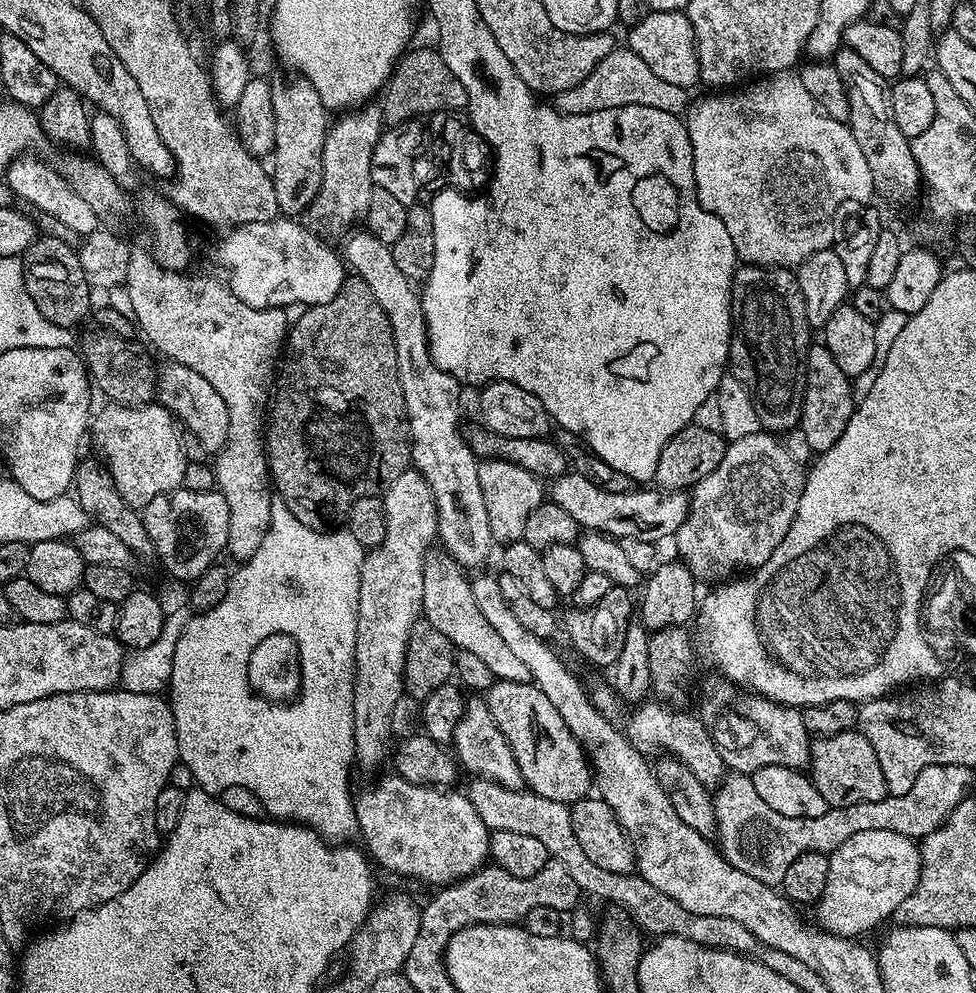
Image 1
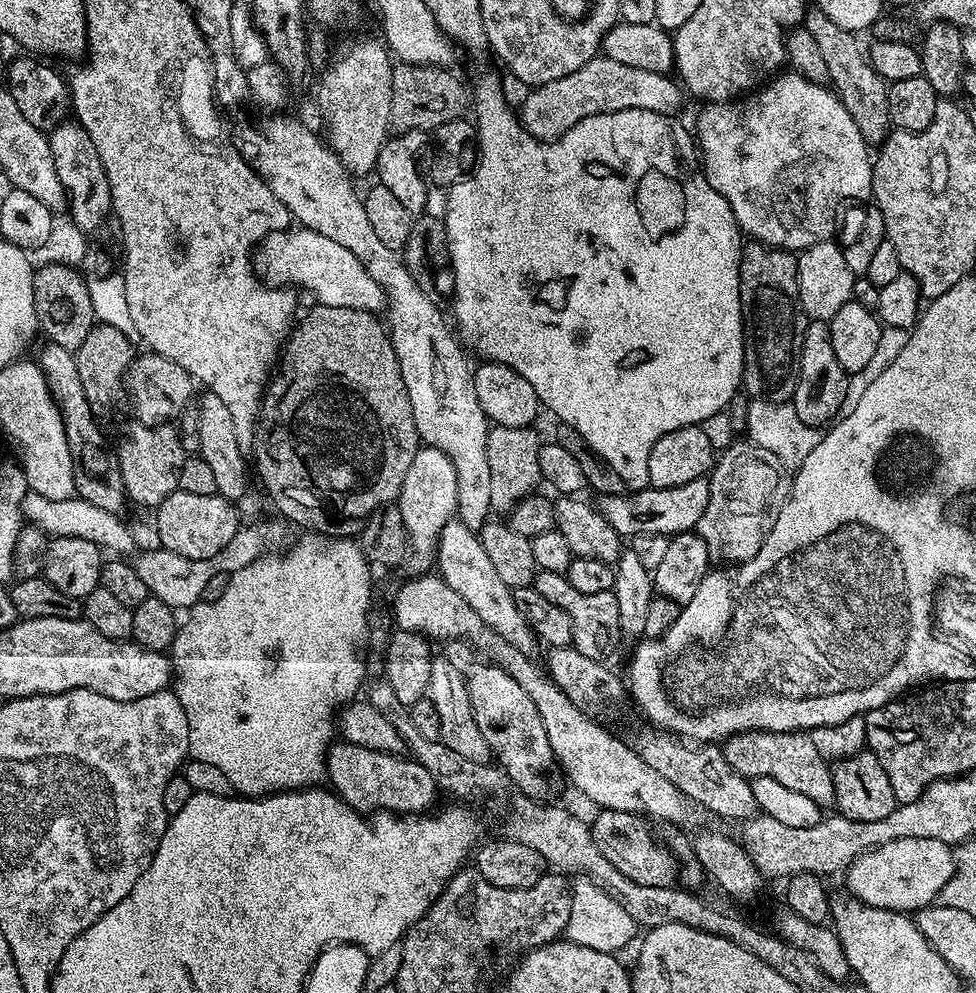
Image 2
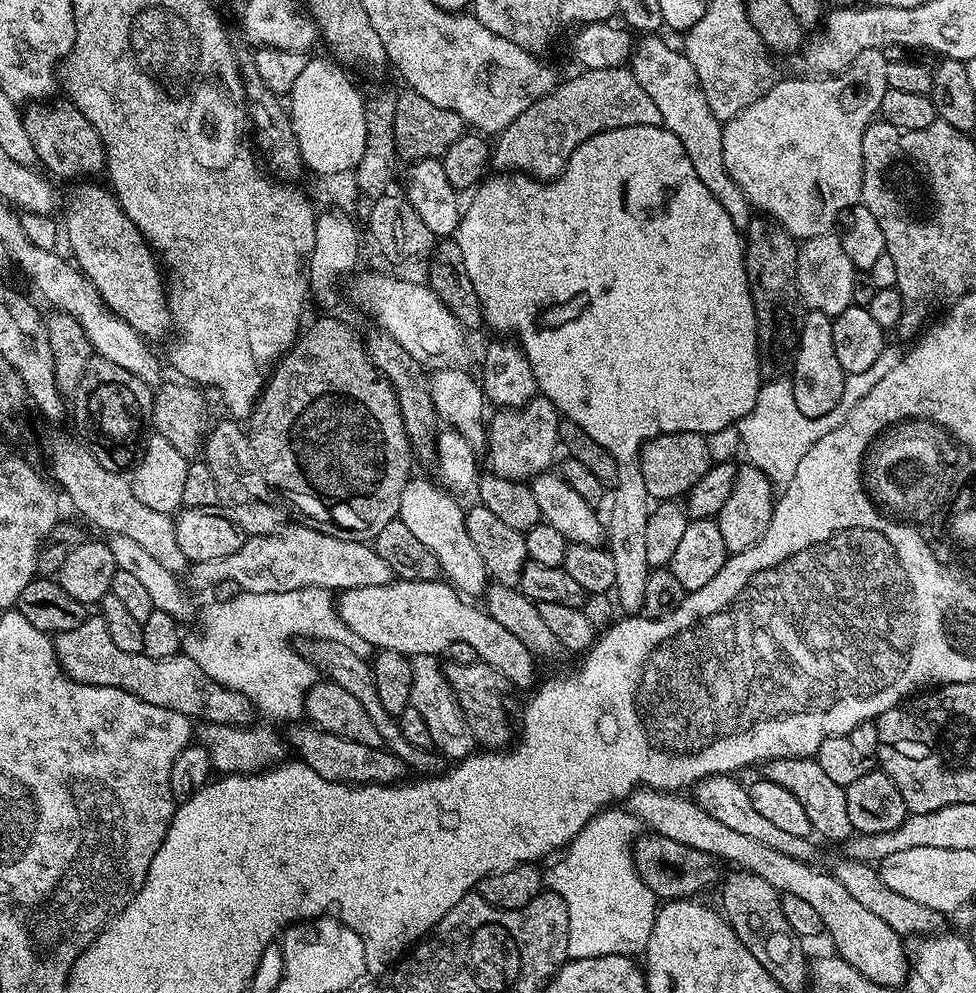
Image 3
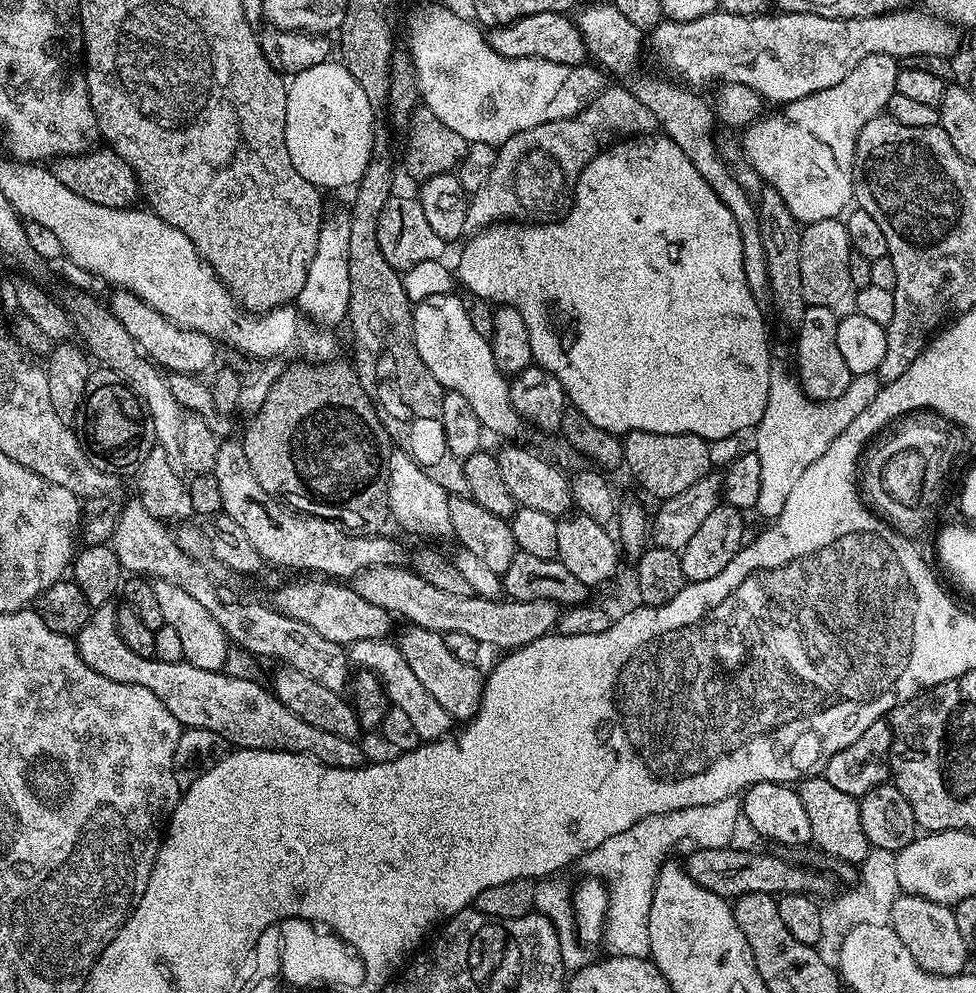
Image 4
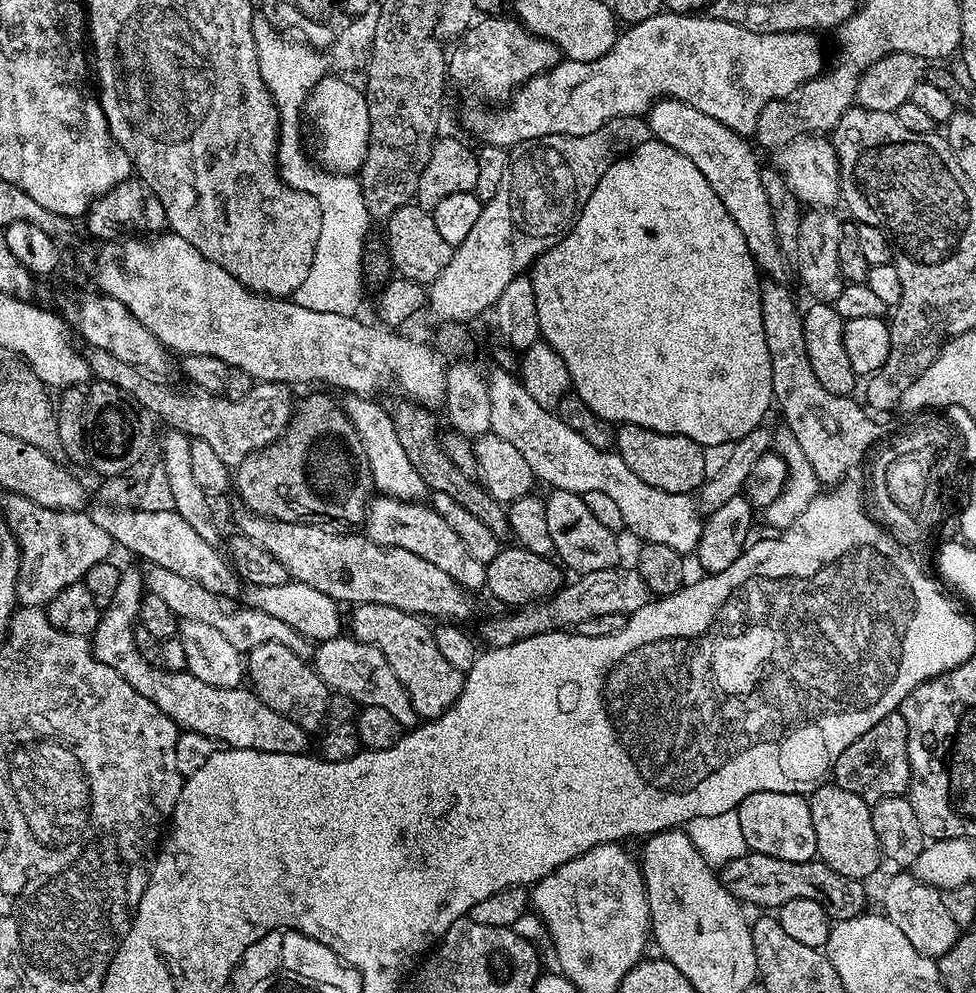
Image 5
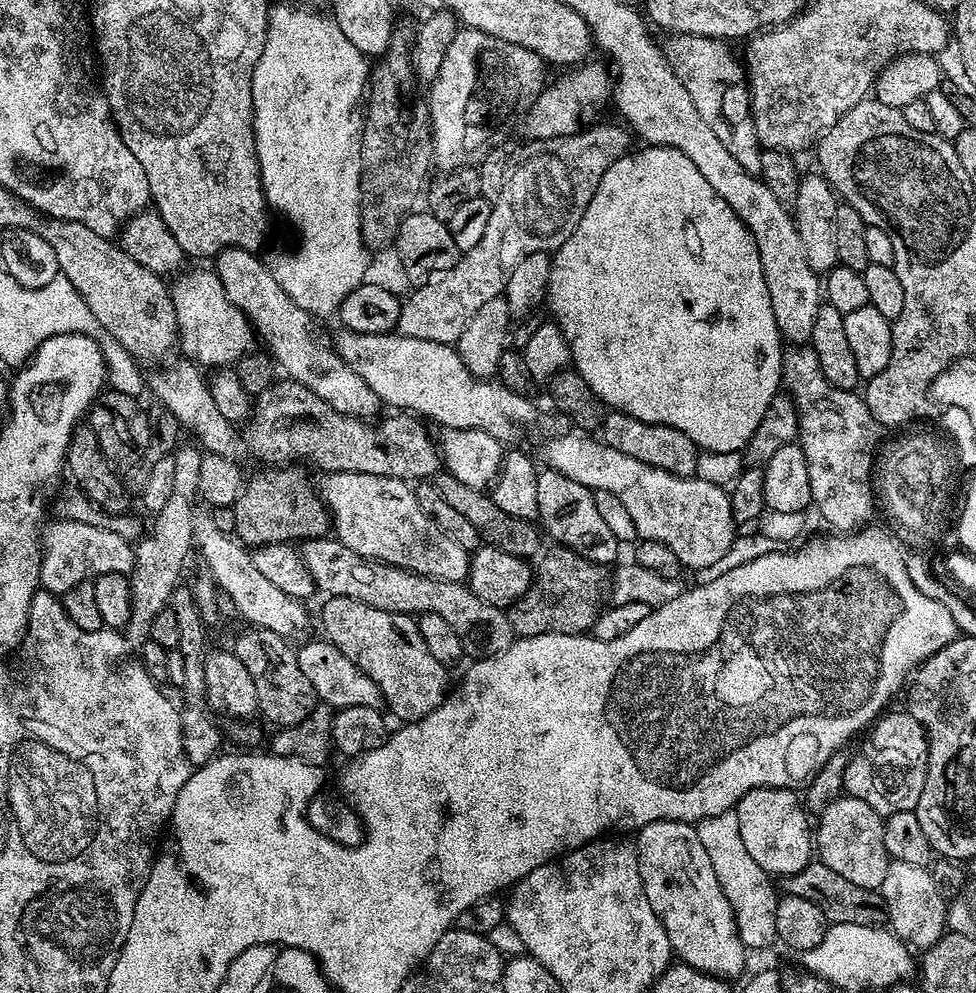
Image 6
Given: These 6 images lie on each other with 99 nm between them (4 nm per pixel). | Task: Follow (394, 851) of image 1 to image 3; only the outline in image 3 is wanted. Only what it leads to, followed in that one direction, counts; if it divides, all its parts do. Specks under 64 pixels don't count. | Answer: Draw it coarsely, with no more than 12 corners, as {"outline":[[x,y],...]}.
{"outline":[[296,722],[291,751],[322,778],[350,784],[405,779],[402,758]]}

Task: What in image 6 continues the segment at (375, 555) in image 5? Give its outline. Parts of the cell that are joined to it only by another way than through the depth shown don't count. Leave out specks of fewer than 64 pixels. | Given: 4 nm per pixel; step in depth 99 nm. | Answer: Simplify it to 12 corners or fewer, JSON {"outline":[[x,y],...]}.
{"outline":[[335,538],[303,541],[325,597],[442,614],[465,657],[500,656],[507,611],[451,584],[368,560]]}

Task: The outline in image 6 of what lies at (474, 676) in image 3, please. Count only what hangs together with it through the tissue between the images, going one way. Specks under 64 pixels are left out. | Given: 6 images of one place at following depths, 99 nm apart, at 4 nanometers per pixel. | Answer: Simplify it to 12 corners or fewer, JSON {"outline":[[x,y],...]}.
{"outline":[[330,596],[320,624],[415,722],[450,691],[416,620]]}

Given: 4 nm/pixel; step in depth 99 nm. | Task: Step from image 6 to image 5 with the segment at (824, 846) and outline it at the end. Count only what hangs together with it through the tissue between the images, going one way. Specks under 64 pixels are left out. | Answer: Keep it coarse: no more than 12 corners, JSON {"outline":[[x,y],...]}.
{"outline":[[812,789],[817,857],[867,881],[882,864],[868,801]]}

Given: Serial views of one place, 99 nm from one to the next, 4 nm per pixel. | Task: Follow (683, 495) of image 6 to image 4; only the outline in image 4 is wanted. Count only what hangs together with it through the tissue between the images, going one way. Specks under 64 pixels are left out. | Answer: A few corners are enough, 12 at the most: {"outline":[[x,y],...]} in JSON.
{"outline":[[456,294],[412,308],[418,354],[489,433],[522,418]]}

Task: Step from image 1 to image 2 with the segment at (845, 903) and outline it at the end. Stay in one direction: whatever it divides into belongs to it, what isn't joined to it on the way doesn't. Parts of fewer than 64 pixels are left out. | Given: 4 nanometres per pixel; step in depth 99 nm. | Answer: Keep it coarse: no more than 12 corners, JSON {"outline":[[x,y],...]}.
{"outline":[[898,838],[848,865],[847,891],[910,914],[955,872],[949,845]]}

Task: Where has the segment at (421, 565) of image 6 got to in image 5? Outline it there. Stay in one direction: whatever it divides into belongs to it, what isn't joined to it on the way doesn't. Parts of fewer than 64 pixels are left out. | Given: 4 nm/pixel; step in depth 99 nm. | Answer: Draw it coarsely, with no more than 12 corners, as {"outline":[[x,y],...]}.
{"outline":[[377,495],[366,535],[426,558],[465,590],[485,564],[427,503]]}

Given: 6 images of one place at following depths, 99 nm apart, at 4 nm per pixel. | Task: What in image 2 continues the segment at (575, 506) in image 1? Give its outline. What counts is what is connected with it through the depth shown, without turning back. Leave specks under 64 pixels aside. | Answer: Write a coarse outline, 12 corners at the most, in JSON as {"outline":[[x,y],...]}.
{"outline":[[705,478],[686,486],[604,496],[622,538],[677,536],[702,518]]}

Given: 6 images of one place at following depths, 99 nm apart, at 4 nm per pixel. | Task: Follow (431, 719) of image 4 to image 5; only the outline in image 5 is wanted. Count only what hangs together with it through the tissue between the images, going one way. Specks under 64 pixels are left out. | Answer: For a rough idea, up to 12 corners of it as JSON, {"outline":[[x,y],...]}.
{"outline":[[348,634],[315,645],[333,693],[417,727],[410,694],[372,644]]}

